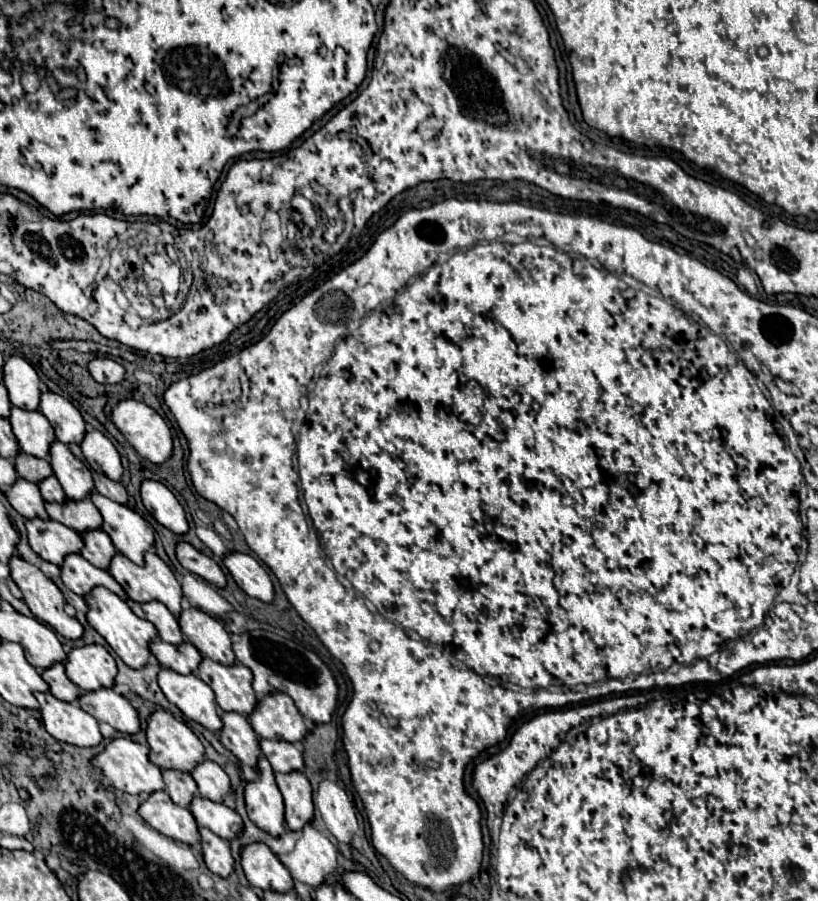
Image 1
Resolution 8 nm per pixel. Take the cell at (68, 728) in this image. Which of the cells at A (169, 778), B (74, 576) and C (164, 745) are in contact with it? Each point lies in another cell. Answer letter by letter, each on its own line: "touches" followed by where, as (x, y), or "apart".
A: apart
B: apart
C: apart

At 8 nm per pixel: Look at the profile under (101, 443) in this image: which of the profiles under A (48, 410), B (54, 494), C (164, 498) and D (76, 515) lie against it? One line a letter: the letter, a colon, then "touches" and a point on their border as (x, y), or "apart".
A: touches (83, 435)
B: apart
C: apart
D: apart

